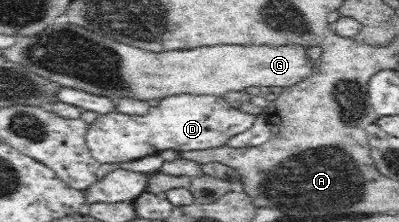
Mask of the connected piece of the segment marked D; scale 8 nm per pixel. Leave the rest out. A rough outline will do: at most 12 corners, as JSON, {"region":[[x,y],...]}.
{"region":[[213,95],[147,114],[98,114],[84,140],[103,169],[163,150],[217,148],[255,122]]}

